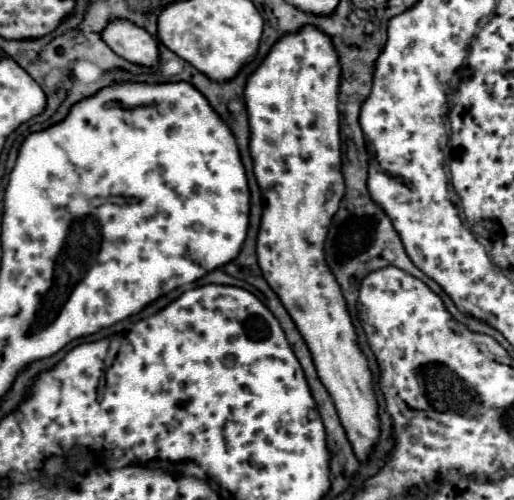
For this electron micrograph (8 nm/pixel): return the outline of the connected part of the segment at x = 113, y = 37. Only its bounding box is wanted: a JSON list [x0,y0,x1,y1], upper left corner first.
[104,19,158,67]

